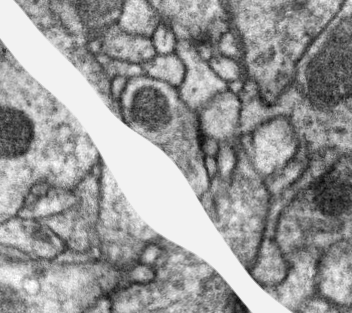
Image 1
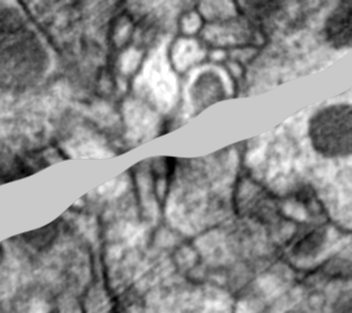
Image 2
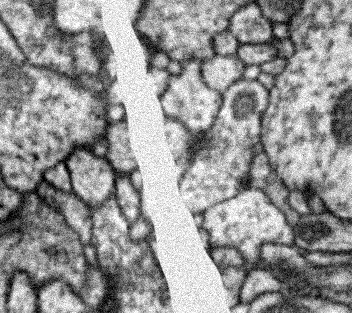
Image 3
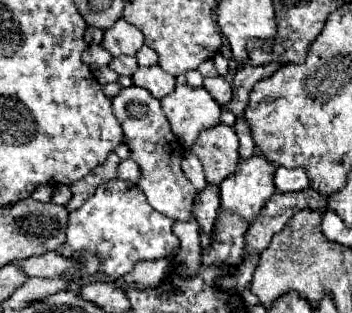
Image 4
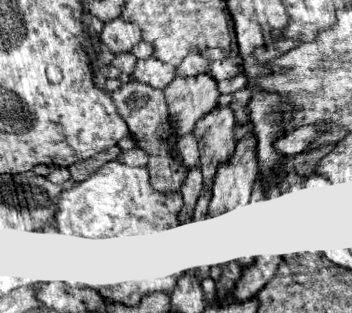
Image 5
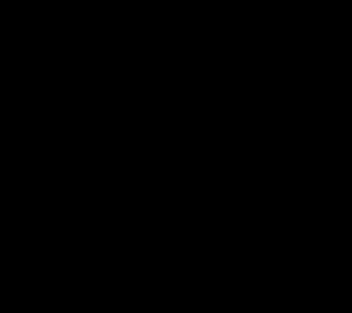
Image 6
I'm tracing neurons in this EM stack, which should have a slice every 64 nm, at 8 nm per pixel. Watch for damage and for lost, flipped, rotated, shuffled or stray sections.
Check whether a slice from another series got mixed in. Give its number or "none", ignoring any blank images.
none

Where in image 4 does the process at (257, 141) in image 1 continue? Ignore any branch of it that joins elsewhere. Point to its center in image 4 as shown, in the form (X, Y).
(245, 195)

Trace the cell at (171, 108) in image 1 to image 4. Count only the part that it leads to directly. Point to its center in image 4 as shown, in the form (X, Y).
(147, 131)

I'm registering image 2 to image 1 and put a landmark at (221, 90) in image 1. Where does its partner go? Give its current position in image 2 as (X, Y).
(139, 88)

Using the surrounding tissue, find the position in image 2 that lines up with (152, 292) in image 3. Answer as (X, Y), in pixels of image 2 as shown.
(173, 305)

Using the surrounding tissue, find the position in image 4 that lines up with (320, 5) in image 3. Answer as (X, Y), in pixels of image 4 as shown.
(53, 13)

